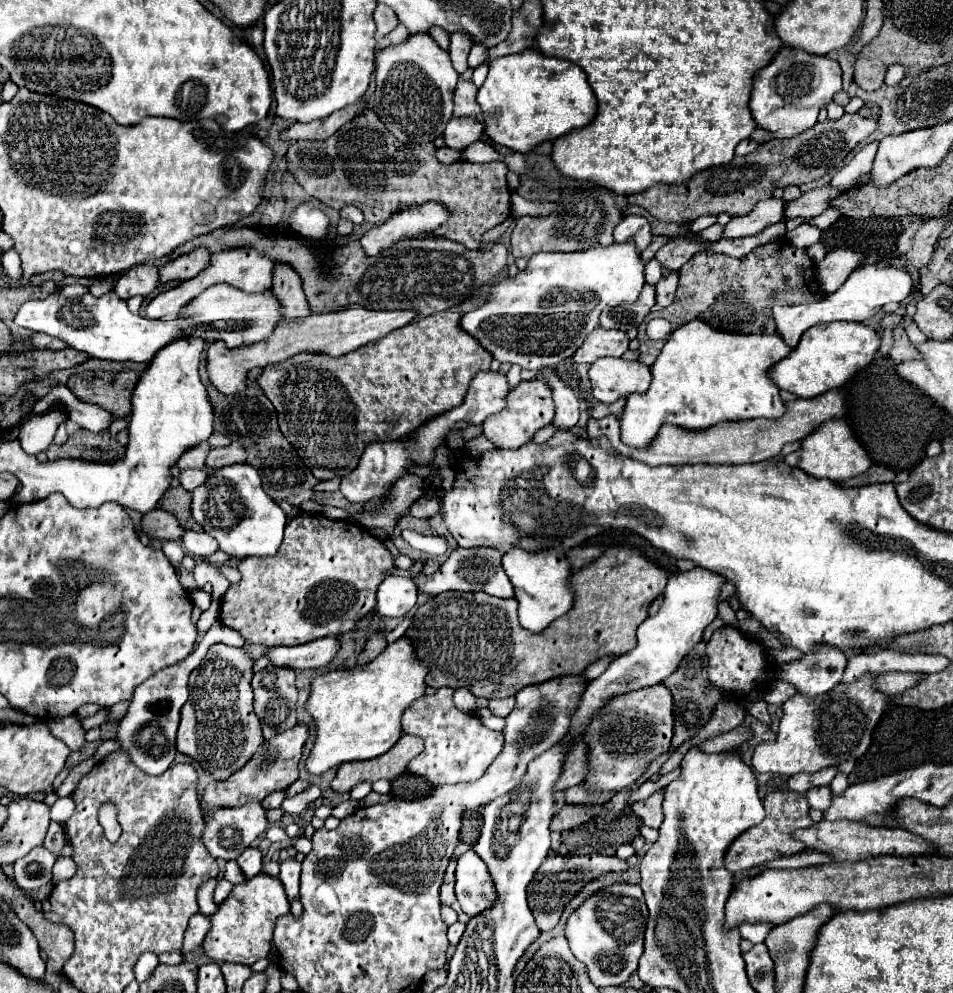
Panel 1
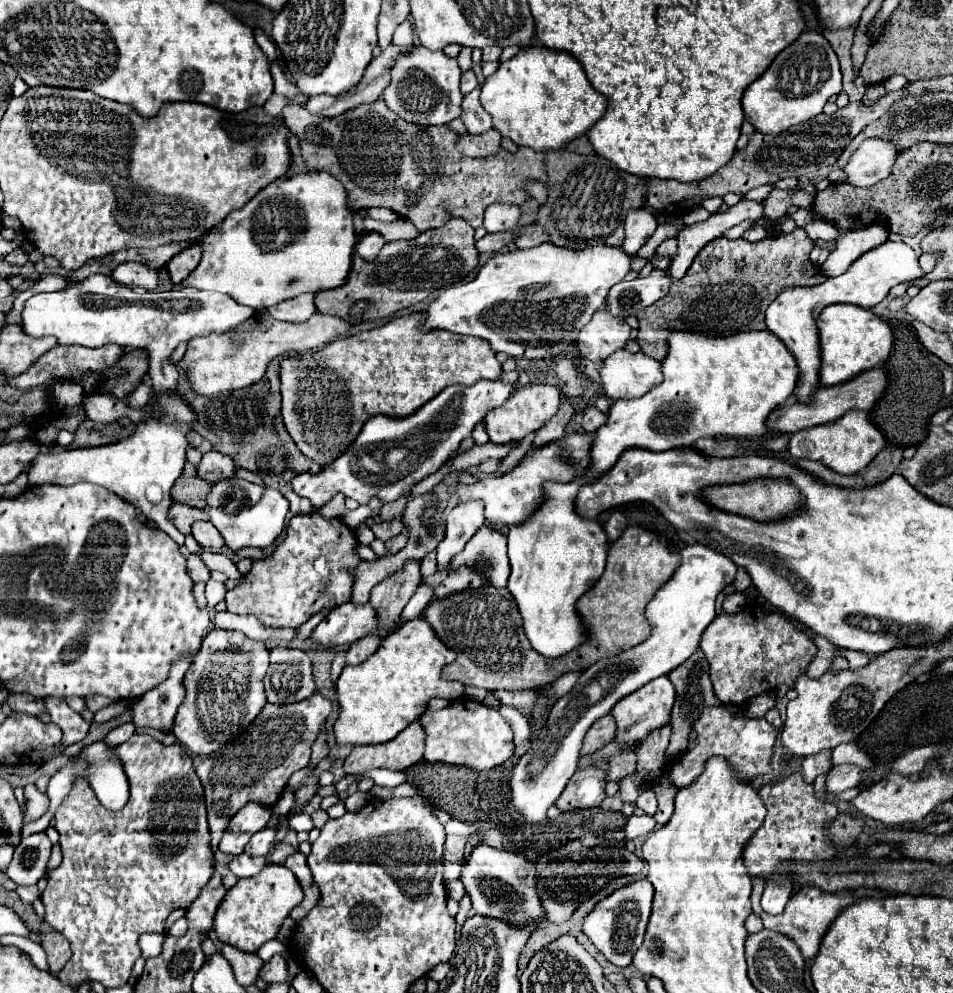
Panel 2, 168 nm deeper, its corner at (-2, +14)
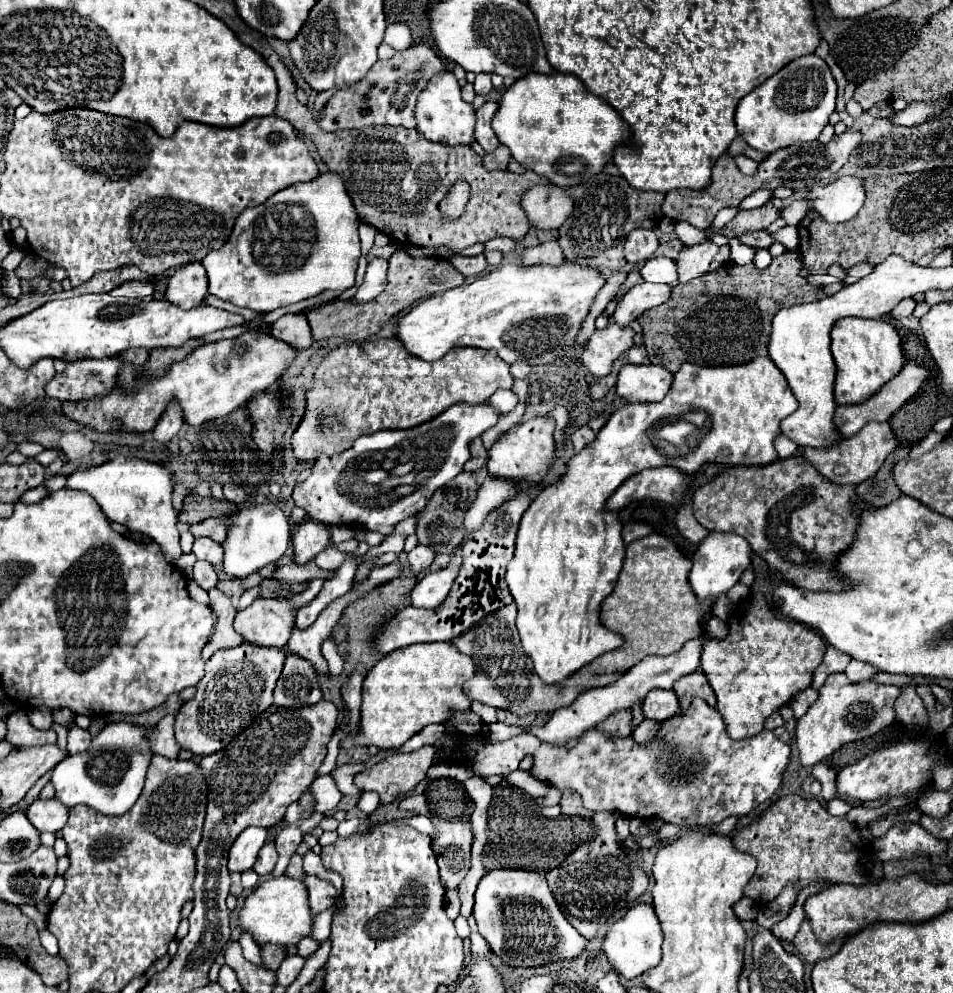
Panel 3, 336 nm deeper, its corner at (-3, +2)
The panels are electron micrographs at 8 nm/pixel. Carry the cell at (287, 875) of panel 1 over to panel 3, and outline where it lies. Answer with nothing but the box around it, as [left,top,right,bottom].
[302,874,336,914]

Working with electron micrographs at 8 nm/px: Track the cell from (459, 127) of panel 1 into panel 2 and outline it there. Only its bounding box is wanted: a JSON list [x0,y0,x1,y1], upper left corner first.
[461,88,493,134]

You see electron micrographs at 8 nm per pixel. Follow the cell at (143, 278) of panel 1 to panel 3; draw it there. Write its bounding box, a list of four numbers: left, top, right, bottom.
[112,280,154,300]

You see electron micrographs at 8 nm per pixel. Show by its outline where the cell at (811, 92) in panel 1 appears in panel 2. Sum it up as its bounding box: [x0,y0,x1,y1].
[743,30,841,134]

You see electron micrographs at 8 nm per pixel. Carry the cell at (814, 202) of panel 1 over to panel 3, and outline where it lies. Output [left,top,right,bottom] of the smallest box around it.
[724,202,780,238]

